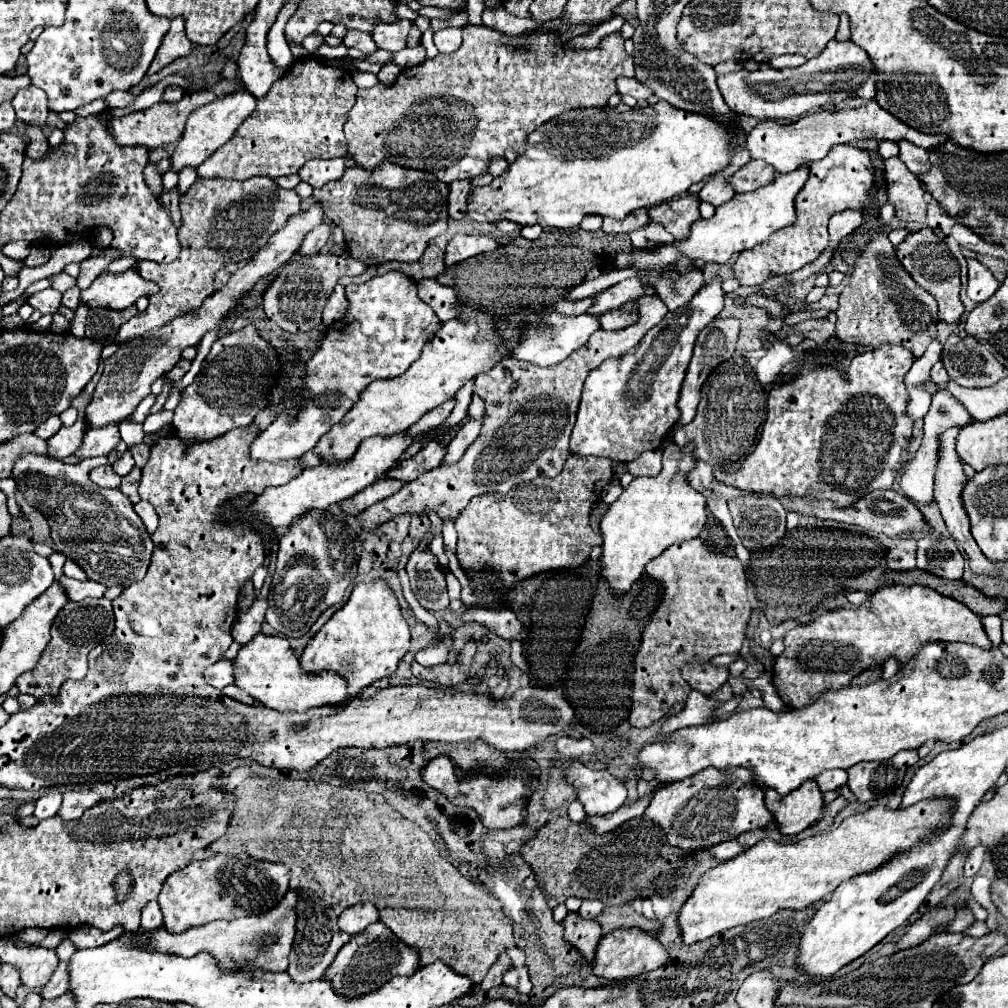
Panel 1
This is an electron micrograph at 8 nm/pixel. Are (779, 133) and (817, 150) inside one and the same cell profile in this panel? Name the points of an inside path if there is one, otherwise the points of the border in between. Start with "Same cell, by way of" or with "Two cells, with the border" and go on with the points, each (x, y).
Same cell, by way of (804, 147)

